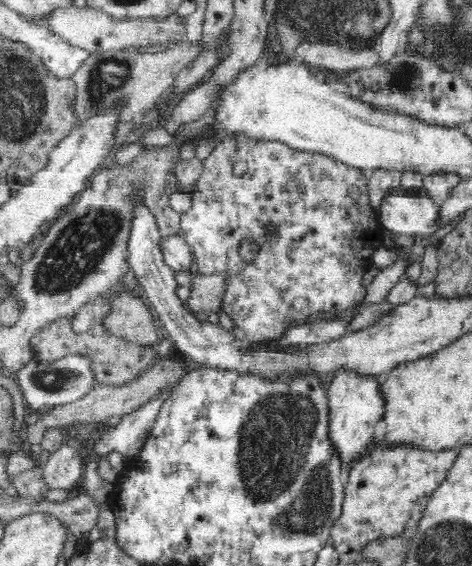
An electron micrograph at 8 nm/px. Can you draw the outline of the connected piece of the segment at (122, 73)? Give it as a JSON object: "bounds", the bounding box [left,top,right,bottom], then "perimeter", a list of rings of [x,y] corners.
{"bounds":[70,43,199,126],"perimeter":[[[199,43],[195,47],[179,45],[177,49],[168,48],[155,55],[145,53],[143,57],[133,50],[91,50],[71,77],[76,86],[76,94],[70,104],[76,117],[75,126],[89,121],[89,117],[97,117],[113,109],[117,124],[140,118],[156,104],[161,94],[175,82],[177,73],[187,67],[199,52]]]}

